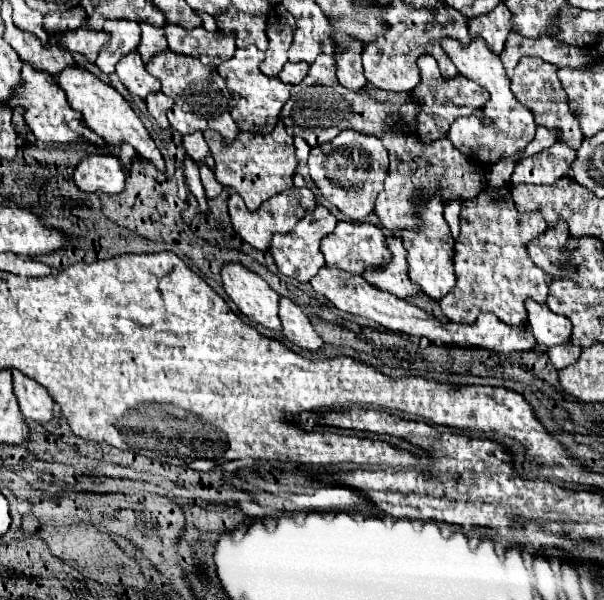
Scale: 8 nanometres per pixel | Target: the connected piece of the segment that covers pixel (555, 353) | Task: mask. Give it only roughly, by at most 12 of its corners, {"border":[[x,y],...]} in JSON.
{"border":[[570,342],[550,346],[548,358],[558,370],[580,358]]}

